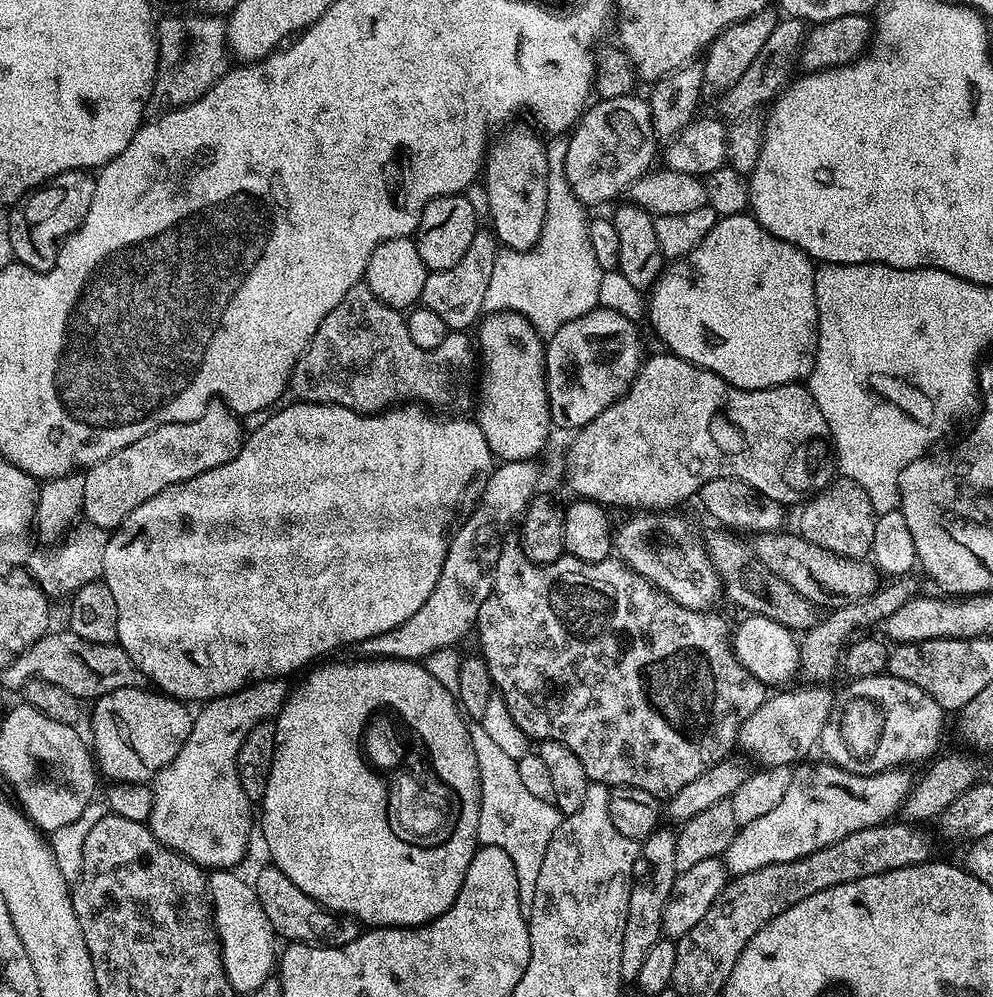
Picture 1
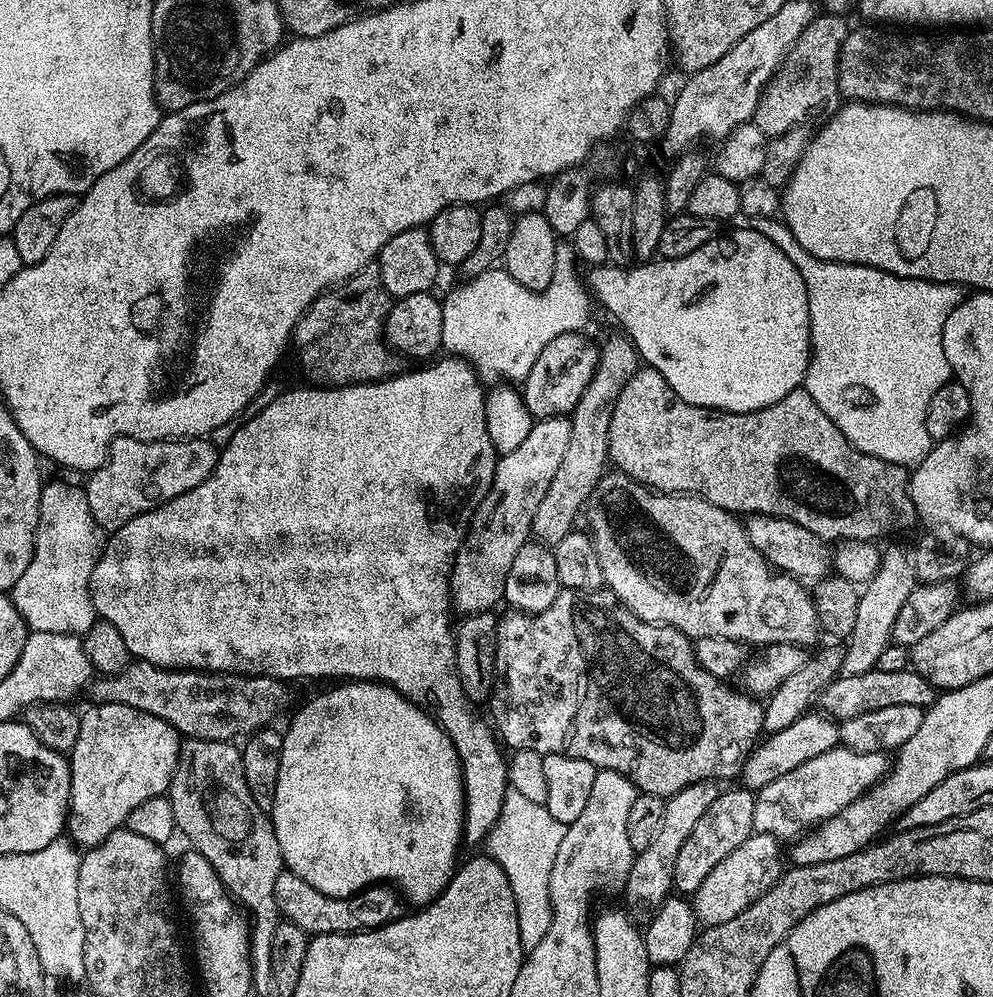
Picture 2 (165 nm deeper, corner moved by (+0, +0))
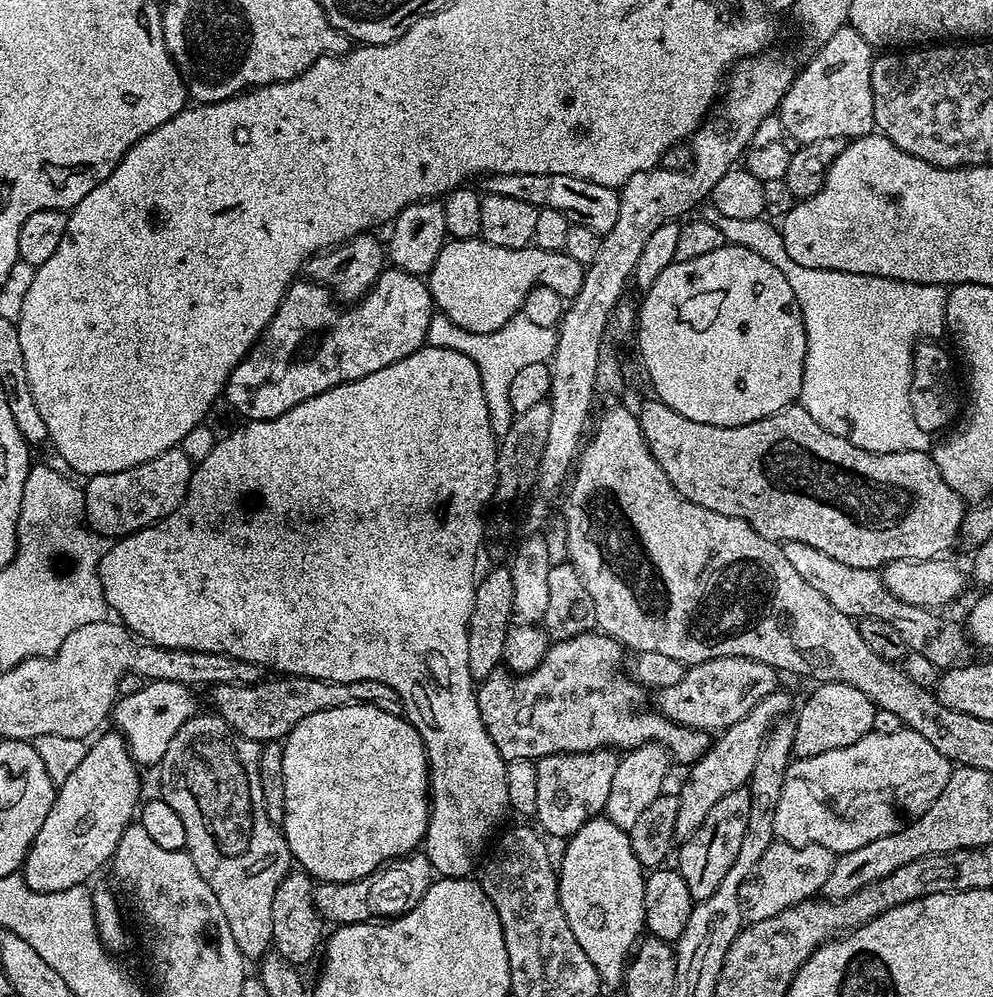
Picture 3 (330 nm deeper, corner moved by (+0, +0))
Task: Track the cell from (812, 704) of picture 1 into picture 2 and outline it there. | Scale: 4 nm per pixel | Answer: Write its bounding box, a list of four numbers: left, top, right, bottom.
[822,667,938,722]

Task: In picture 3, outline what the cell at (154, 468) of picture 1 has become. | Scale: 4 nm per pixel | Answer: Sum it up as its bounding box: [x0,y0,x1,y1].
[82,446,193,538]

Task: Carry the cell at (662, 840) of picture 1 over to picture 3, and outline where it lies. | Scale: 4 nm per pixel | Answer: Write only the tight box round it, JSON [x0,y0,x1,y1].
[674,690,793,842]

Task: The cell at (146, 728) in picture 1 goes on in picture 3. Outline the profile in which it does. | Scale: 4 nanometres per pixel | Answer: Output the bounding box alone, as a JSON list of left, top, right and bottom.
[22,730,142,892]

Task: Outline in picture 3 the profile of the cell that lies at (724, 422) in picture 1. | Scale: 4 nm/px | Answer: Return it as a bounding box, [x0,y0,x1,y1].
[638,399,966,570]

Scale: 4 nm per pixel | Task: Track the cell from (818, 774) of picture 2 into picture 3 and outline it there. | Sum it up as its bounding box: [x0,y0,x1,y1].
[772,727,953,854]

